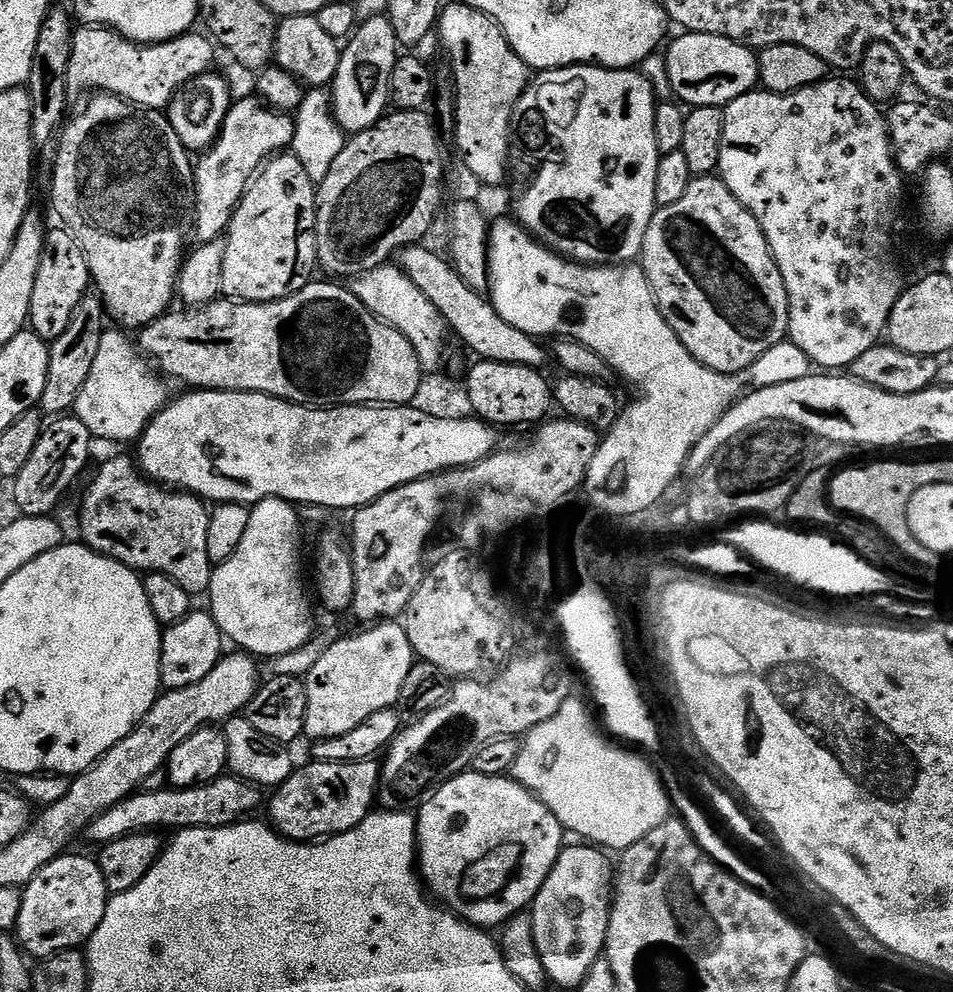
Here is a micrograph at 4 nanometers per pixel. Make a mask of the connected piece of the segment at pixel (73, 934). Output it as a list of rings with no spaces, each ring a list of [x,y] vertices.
[[[72,855],[57,856],[22,889],[22,911],[14,936],[29,957],[47,958],[55,952],[71,952],[87,945],[98,930],[98,922],[102,922],[102,914],[106,914],[110,893],[99,863],[93,857]]]

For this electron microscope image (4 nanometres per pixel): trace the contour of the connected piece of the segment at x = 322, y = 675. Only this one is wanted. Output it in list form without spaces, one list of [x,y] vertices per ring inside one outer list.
[[[377,622],[360,631],[364,632],[341,638],[307,674],[304,736],[310,738],[309,741],[350,734],[350,730],[354,730],[354,726],[362,726],[370,714],[378,714],[378,710],[396,708],[400,704],[402,682],[406,682],[406,674],[410,674],[414,663],[410,638],[406,638],[403,623]]]

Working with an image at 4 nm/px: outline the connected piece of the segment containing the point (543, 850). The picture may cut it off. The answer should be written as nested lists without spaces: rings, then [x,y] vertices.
[[[469,770],[445,782],[420,805],[416,816],[418,872],[427,891],[465,924],[496,930],[511,916],[525,911],[536,899],[565,847],[564,836],[566,830],[558,818],[554,818],[552,811],[518,781]]]

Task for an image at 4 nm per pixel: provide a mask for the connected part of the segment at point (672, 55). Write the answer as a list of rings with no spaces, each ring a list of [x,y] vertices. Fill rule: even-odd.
[[[684,32],[673,42],[667,45],[668,53],[664,56],[664,72],[668,75],[668,84],[681,105],[701,108],[714,106],[727,108],[730,102],[742,98],[747,92],[753,91],[760,82],[760,62],[757,53],[747,48],[745,44],[734,42],[725,36],[714,34],[698,34],[697,32]]]

